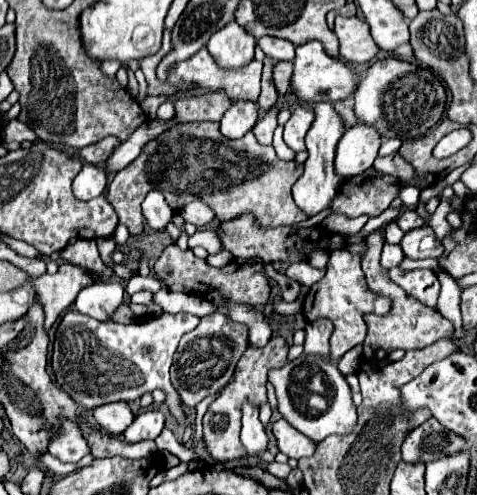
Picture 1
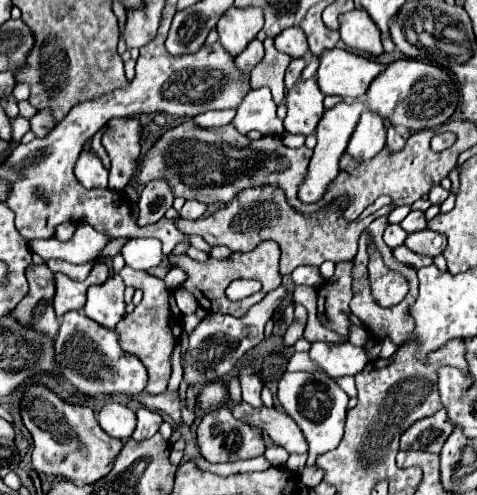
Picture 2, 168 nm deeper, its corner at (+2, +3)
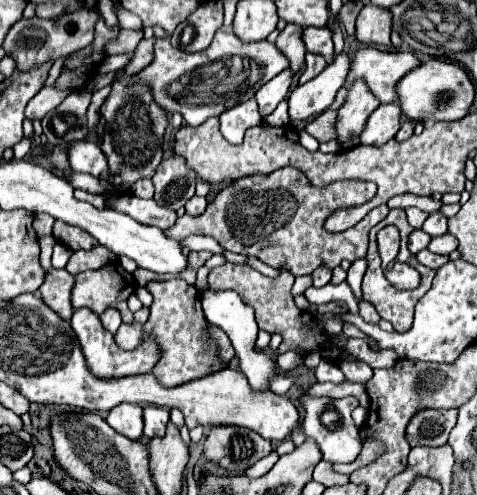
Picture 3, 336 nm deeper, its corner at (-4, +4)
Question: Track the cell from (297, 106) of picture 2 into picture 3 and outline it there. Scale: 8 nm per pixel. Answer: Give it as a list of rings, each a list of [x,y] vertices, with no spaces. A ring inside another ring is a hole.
[[[341,52],[317,78],[297,86],[289,98],[289,118],[293,122],[307,120],[309,116],[323,112],[335,100],[337,90],[345,84],[347,74],[351,70],[351,56]]]

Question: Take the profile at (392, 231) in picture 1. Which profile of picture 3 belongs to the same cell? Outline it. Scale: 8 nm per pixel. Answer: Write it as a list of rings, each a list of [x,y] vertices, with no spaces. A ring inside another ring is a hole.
[[[415,230],[415,232],[409,236],[409,250],[411,250],[413,254],[417,254],[417,252],[425,250],[425,248],[429,246],[429,242],[431,242],[431,236],[429,236],[429,234],[425,234],[423,230]]]

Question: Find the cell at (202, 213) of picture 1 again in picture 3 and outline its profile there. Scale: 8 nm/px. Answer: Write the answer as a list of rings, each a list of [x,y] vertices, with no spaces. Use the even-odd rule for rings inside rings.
[[[193,196],[193,198],[191,198],[191,200],[187,200],[187,204],[185,204],[187,214],[193,214],[193,216],[197,216],[197,214],[205,212],[205,208],[207,208],[207,200],[205,200],[205,198],[201,198],[201,196]]]

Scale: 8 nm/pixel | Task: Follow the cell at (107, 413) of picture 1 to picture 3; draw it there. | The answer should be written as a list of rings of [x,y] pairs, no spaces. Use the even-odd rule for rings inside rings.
[[[119,404],[109,412],[107,424],[123,436],[131,440],[139,440],[143,434],[143,414],[141,412],[143,410],[137,404]]]

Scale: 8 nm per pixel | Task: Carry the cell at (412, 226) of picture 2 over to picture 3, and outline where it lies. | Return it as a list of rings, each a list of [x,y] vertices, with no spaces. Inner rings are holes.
[[[433,212],[429,214],[421,230],[427,232],[429,236],[443,236],[447,232],[447,218],[441,212]]]

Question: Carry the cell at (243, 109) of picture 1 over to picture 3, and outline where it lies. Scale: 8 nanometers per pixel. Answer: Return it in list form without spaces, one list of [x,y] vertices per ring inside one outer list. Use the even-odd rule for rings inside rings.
[[[287,68],[281,74],[277,74],[275,78],[271,78],[267,84],[263,84],[263,88],[259,88],[255,98],[257,98],[257,104],[259,104],[261,116],[271,114],[277,108],[277,104],[287,98],[291,82],[293,82],[293,74]]]

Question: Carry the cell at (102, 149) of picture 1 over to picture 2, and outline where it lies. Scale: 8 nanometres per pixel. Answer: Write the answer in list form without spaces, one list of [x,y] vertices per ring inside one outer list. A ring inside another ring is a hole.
[[[111,119],[103,133],[103,147],[111,159],[109,189],[121,191],[137,171],[139,159],[139,121],[137,119]]]

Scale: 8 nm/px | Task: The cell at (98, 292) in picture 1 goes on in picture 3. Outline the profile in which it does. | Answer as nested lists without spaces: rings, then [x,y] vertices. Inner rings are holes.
[[[109,308],[107,312],[101,314],[101,322],[103,322],[103,326],[105,326],[111,334],[115,334],[117,328],[121,326],[121,316],[119,316],[119,312],[115,312],[113,308]]]

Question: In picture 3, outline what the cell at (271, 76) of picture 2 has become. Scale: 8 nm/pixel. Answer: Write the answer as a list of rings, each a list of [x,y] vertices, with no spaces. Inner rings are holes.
[[[287,24],[285,30],[281,30],[277,38],[277,46],[283,50],[283,54],[291,60],[291,70],[297,74],[301,72],[305,64],[305,44],[303,44],[303,26],[299,24]]]

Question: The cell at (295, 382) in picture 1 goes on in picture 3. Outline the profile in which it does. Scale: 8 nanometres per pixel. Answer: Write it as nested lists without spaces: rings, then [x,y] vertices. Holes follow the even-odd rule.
[[[309,394],[301,396],[301,404],[305,408],[305,436],[311,436],[317,440],[323,460],[327,462],[355,462],[357,456],[361,454],[361,438],[359,438],[359,428],[355,426],[351,418],[351,410],[359,406],[357,398],[341,398],[341,400],[331,400],[331,398],[309,398]],[[327,412],[327,424],[323,422],[323,414]]]

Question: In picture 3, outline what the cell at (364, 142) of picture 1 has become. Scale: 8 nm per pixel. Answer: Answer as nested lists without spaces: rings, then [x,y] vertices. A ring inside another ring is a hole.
[[[381,104],[369,118],[361,132],[361,144],[383,146],[399,132],[401,106],[399,104]]]

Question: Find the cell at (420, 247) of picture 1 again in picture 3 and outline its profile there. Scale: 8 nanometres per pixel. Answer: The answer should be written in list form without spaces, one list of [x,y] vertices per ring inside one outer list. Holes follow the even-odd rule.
[[[443,234],[431,240],[429,250],[435,254],[451,254],[453,250],[457,250],[457,238],[453,234]]]

